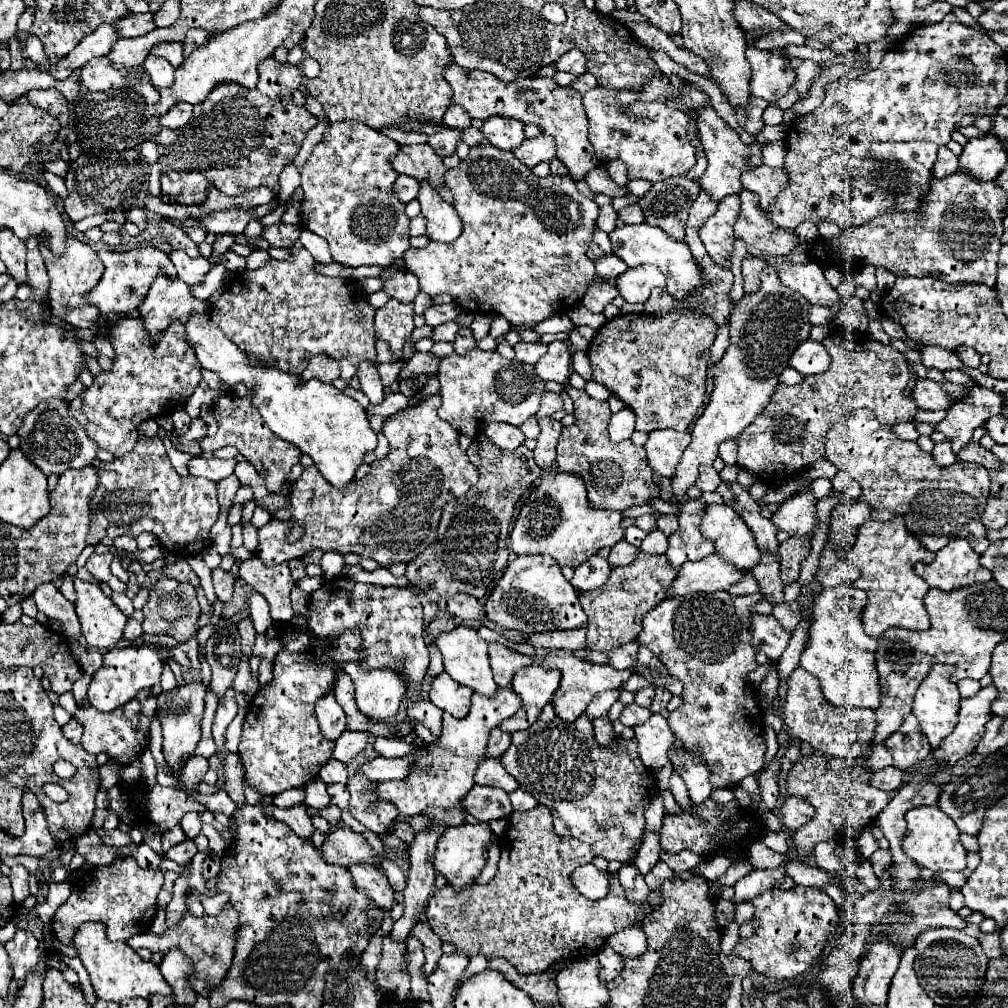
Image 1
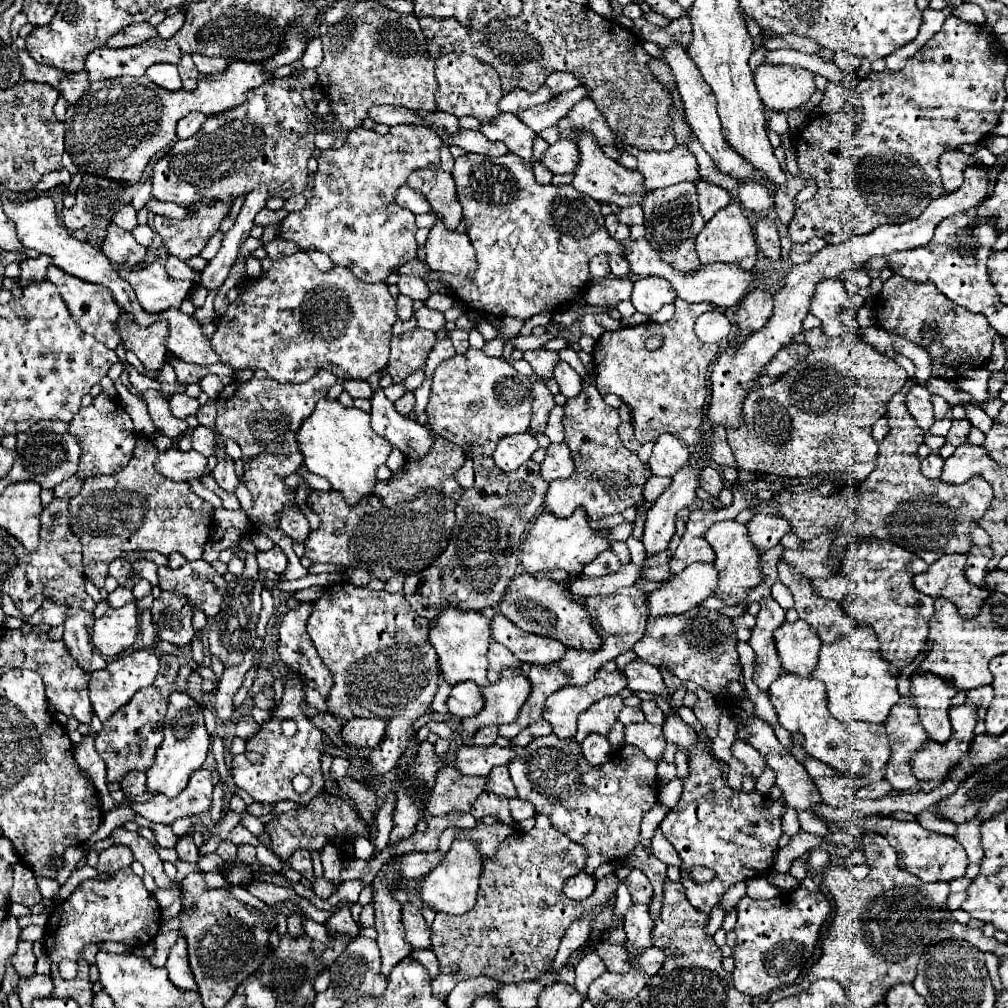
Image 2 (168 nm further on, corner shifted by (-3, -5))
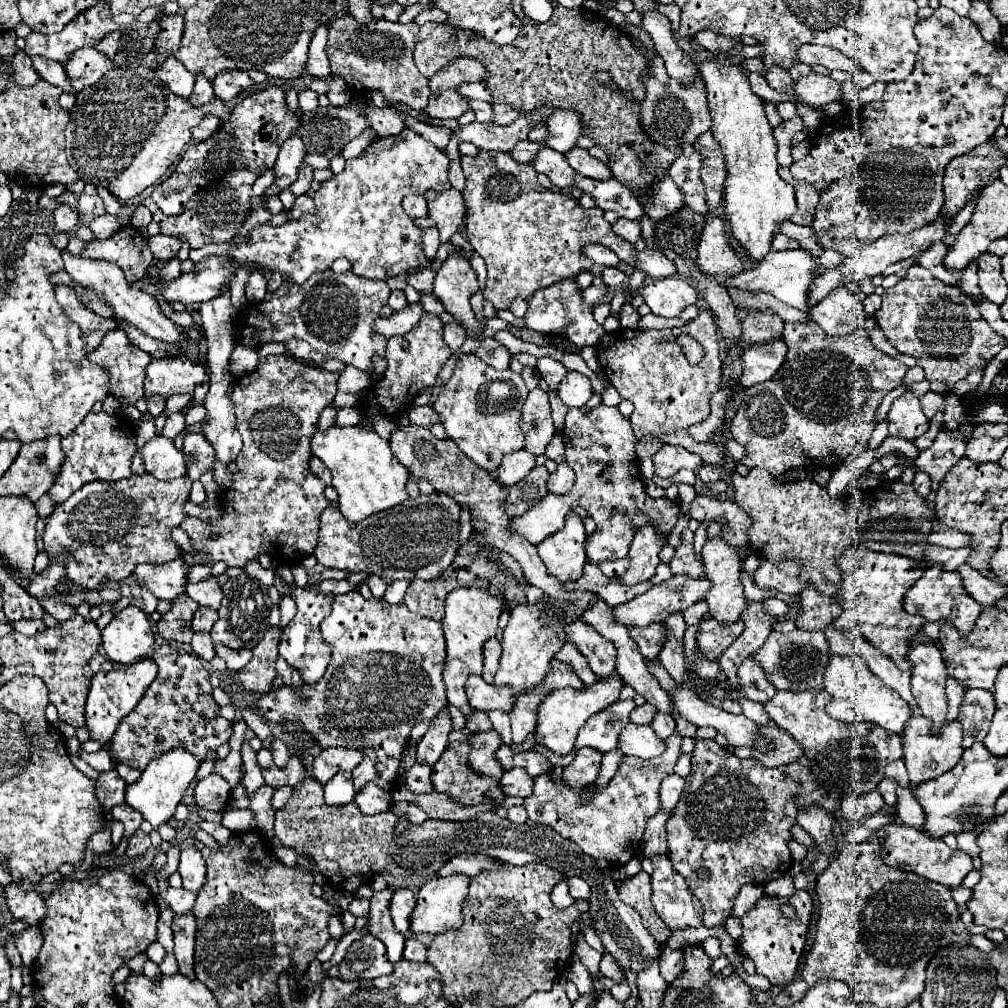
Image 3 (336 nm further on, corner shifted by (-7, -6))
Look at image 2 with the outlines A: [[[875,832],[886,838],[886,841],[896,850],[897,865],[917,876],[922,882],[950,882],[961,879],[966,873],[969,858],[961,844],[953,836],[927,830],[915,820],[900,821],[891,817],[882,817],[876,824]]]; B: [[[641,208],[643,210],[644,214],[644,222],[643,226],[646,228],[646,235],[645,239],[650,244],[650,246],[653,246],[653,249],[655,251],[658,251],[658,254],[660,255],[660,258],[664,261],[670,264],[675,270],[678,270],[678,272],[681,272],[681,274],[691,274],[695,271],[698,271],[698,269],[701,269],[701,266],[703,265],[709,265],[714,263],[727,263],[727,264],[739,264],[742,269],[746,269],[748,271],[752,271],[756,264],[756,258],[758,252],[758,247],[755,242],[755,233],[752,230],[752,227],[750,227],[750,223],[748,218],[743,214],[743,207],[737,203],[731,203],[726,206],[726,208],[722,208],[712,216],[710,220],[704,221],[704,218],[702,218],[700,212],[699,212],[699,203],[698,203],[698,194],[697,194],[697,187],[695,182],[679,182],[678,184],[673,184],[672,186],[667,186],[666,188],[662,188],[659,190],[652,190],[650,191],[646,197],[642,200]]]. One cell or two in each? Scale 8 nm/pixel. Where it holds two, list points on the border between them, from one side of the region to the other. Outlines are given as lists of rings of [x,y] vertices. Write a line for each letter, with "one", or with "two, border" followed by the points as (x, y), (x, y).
A: one
B: two, border (706, 221), (694, 242), (698, 259), (702, 265)

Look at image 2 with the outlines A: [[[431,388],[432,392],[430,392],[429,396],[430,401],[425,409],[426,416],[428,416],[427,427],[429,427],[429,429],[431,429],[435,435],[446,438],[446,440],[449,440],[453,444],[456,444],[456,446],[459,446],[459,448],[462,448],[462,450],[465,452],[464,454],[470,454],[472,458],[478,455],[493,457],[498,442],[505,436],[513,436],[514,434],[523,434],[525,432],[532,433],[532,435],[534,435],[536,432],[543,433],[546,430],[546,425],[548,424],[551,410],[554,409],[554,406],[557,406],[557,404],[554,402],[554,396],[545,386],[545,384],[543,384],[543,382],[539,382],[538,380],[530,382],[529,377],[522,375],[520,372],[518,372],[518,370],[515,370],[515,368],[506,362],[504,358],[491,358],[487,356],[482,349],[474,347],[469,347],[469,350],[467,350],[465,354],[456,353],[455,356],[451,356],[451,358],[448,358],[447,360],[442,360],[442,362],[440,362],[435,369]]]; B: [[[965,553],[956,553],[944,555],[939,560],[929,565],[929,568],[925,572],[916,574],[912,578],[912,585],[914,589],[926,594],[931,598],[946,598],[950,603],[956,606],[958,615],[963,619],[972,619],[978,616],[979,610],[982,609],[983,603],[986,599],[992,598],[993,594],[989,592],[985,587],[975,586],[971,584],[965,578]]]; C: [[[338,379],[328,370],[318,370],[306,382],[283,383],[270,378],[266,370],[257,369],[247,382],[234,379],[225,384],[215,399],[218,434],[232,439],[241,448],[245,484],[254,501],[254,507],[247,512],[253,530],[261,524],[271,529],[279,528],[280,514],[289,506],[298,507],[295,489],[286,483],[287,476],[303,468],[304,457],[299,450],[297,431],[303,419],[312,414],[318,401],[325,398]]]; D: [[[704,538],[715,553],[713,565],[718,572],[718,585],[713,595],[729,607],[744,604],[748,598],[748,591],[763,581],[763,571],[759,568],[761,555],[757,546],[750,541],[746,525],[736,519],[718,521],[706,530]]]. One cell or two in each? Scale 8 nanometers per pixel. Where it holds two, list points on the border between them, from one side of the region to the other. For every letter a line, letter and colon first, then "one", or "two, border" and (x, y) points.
A: two, border (533, 382), (530, 386), (532, 399), (529, 431)
B: one
C: one
D: one

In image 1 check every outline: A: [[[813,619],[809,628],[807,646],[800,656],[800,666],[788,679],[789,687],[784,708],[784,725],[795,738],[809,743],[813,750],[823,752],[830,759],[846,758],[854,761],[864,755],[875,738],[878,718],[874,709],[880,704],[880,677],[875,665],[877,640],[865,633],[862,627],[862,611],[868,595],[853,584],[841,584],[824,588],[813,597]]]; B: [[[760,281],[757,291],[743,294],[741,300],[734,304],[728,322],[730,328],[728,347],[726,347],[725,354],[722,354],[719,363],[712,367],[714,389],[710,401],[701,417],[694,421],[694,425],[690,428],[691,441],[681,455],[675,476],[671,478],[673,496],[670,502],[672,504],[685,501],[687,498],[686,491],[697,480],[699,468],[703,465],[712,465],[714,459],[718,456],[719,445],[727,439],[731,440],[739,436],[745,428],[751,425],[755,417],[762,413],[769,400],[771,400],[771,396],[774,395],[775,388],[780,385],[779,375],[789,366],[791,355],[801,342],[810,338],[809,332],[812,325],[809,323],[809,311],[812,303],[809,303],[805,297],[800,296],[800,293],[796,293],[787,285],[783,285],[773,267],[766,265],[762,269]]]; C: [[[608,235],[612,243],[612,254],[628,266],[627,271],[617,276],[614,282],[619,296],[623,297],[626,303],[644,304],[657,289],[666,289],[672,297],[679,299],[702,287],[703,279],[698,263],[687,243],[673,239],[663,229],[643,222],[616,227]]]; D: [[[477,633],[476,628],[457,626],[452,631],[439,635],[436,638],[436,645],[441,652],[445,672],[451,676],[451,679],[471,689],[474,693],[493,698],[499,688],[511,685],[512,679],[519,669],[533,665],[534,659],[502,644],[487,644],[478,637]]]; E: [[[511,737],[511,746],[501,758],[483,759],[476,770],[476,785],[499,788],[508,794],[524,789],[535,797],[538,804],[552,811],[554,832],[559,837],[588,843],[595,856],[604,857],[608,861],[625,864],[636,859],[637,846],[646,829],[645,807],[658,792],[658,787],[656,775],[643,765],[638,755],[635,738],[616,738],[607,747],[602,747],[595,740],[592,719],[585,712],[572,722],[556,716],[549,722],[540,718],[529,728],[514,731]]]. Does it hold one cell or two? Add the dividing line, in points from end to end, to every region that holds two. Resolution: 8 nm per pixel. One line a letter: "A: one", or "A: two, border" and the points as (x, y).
A: two, border (800, 666), (818, 681), (820, 691), (833, 704), (844, 708), (869, 707), (873, 710)
B: one
C: two, border (628, 268), (643, 263), (652, 264), (665, 278), (665, 288)
D: two, border (488, 644), (489, 666), (493, 680), (499, 687)
E: two, border (500, 758), (503, 767), (520, 787)

